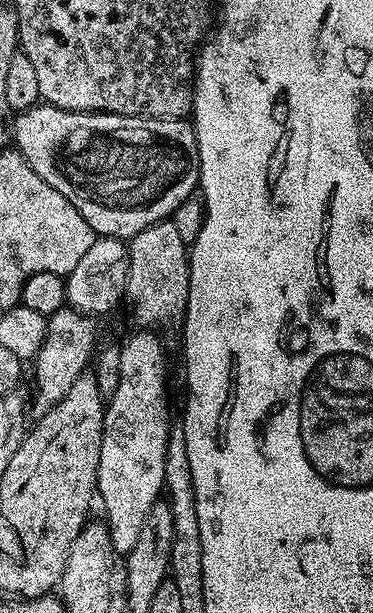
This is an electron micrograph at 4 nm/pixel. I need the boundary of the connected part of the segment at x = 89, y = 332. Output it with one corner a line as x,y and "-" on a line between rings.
70,309
53,313
47,319
45,341
33,360
36,383
33,407
36,407
37,412
44,413
53,409
65,397
65,393
73,386
76,379
88,370
97,351
95,323
94,318
81,315
78,311

